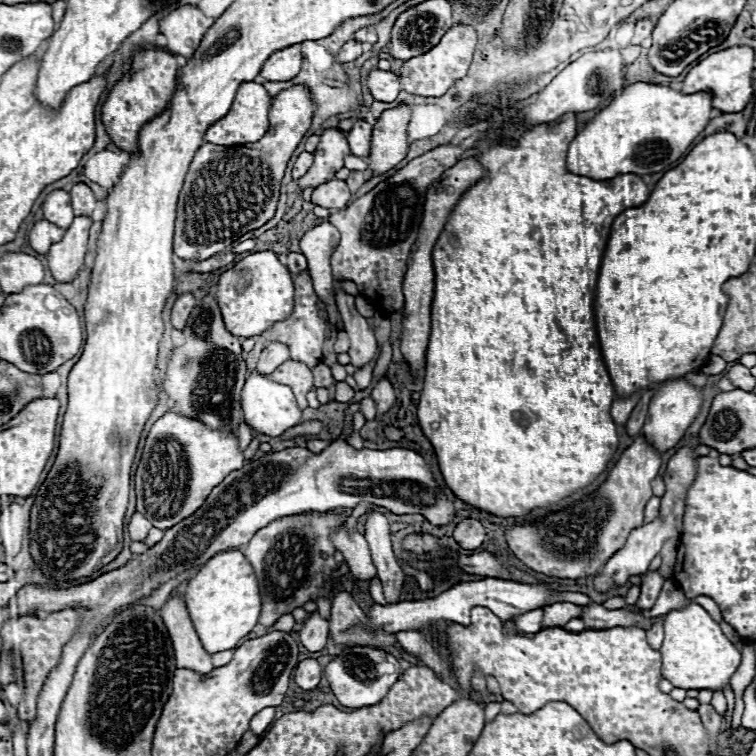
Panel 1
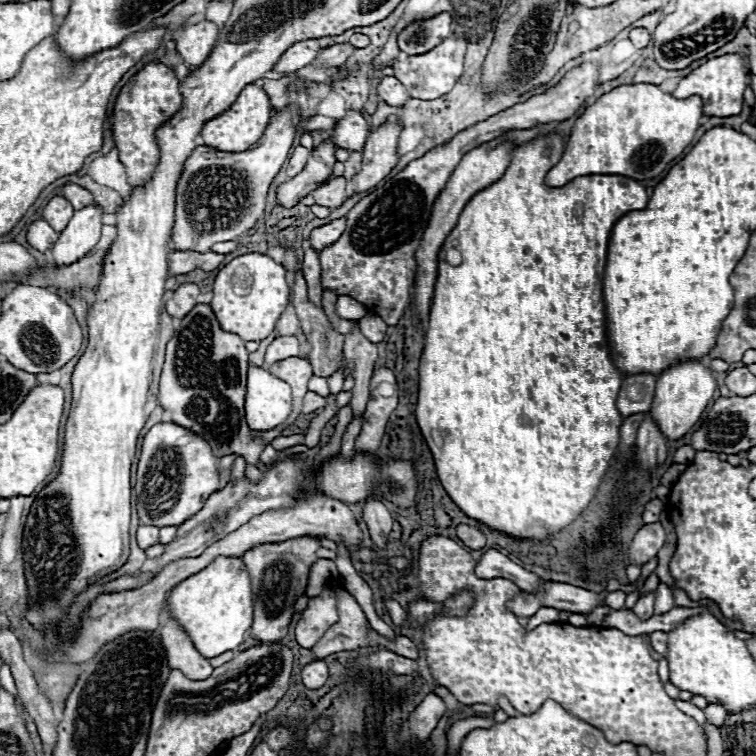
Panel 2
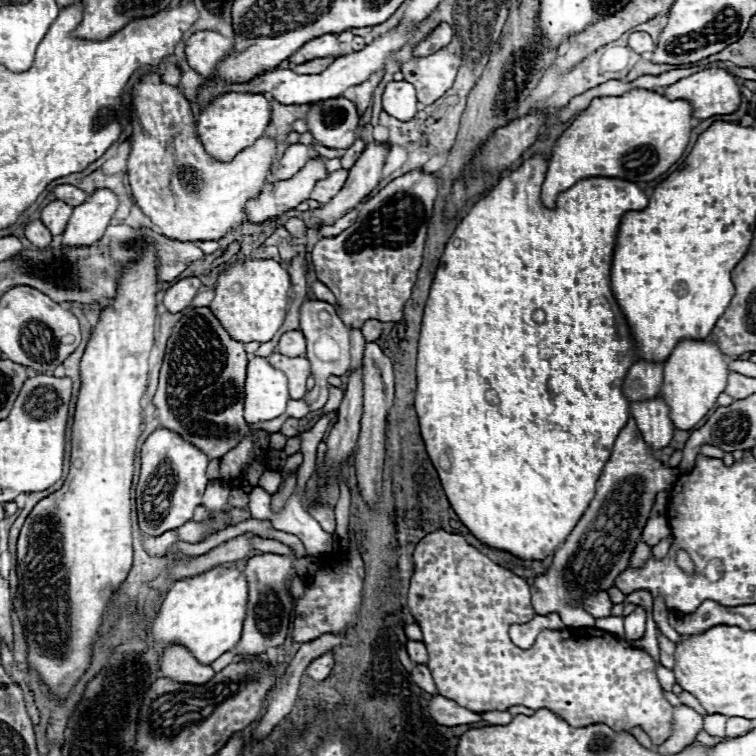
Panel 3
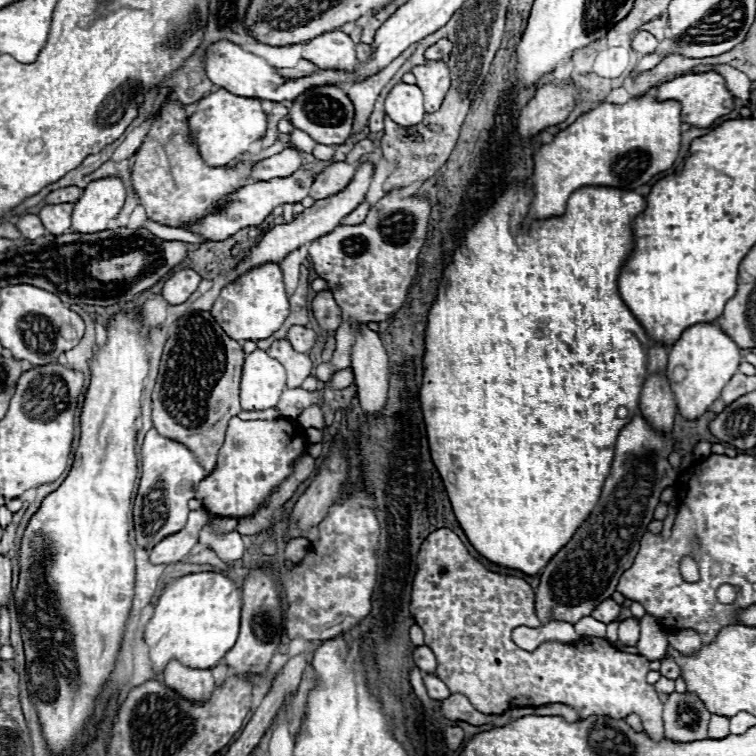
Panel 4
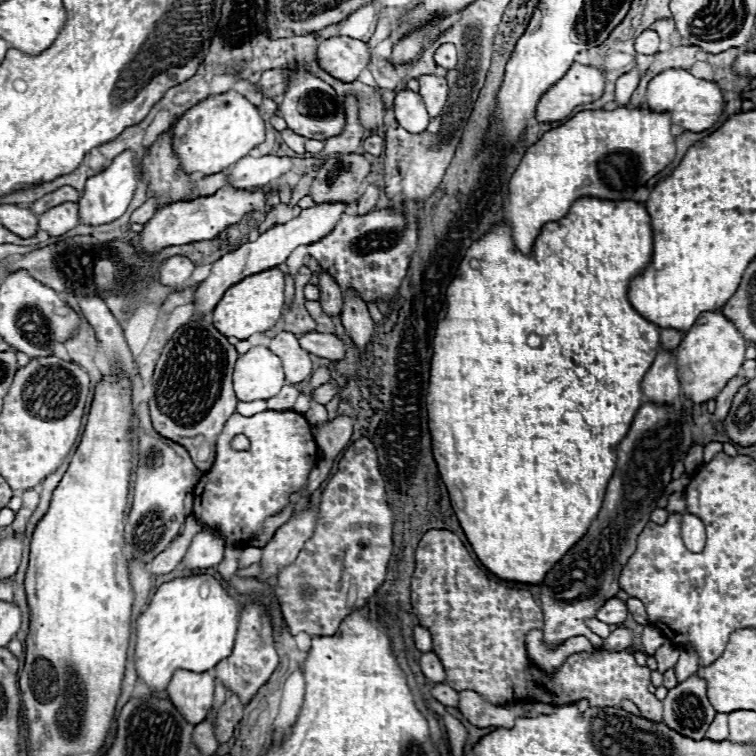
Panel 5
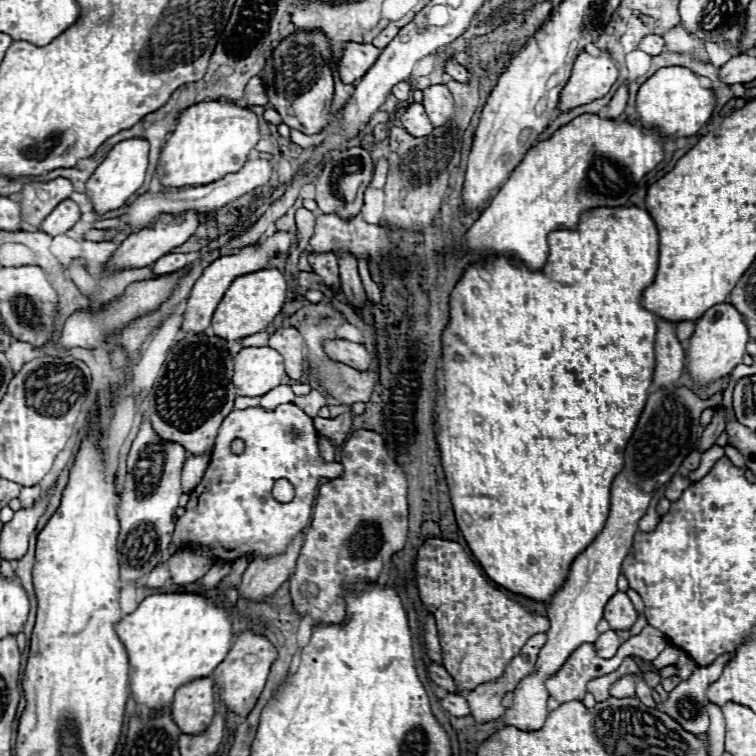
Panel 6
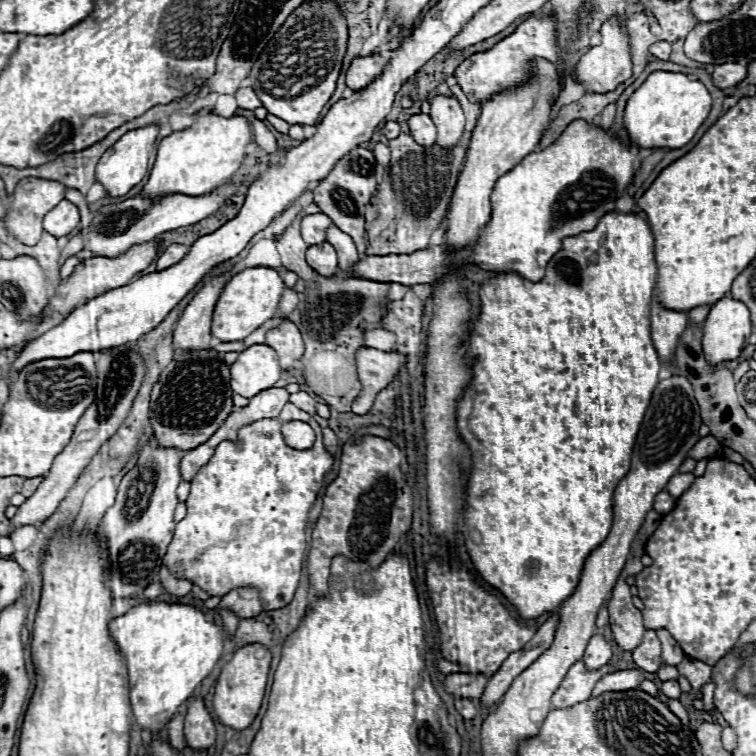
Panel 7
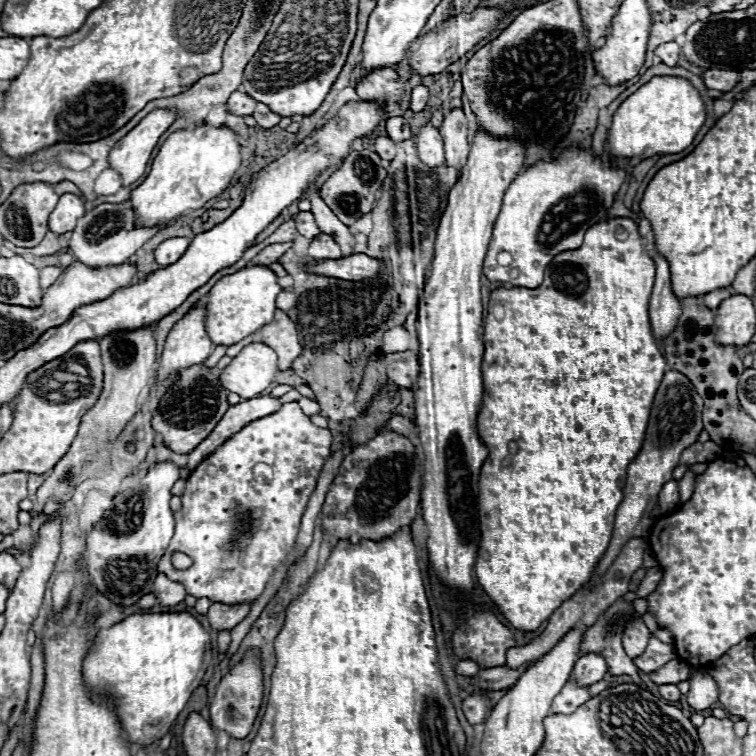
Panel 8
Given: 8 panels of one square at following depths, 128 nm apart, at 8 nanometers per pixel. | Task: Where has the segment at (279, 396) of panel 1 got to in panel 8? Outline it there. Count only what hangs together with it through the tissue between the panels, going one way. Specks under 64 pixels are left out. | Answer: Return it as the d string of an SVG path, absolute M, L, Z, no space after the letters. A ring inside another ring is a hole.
M252 342L224 368L220 382L228 392L250 400L270 386L276 372L276 352L266 344Z

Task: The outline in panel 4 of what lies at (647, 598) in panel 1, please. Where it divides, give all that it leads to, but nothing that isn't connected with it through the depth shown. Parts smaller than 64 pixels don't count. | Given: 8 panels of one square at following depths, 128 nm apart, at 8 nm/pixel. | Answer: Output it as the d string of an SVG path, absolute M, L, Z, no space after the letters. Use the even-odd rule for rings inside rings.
M628 618L618 626L618 646L636 646L640 634L640 622L636 618Z

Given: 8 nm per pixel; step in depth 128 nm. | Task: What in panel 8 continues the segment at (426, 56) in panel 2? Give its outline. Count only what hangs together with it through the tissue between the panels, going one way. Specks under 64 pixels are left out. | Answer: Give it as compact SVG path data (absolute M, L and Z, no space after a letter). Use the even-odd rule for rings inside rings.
M456 108L450 114L446 114L440 132L444 138L444 150L446 150L448 166L462 170L462 166L470 154L470 142L468 142L464 112L460 108Z

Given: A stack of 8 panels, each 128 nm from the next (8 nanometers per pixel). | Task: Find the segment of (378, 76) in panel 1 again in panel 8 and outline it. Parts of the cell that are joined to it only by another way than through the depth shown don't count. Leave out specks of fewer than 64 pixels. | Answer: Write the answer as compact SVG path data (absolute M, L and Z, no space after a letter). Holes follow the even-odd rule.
M432 126L420 128L420 132L416 134L416 146L418 146L420 158L426 166L438 168L438 166L446 164L444 142L442 142L442 136L436 128L432 128Z

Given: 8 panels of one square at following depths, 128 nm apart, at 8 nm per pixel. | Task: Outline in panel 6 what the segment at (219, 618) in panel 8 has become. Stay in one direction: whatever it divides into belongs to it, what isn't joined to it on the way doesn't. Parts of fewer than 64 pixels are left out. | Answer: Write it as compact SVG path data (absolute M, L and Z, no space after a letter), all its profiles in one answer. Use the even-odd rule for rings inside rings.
M300 532L294 538L290 548L282 556L268 558L268 560L258 558L250 562L242 576L242 584L238 586L238 596L250 602L262 602L270 598L294 572L296 558L302 548L302 538L304 538L304 532Z

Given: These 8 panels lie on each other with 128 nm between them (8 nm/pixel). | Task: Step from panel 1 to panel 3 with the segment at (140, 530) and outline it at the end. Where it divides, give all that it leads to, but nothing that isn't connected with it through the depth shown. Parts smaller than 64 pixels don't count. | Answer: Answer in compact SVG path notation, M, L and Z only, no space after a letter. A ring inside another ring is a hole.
M170 530L170 532L164 532L162 536L154 536L154 538L148 536L148 538L144 538L144 550L150 556L164 556L178 542L182 542L182 540L178 538L178 534L174 530Z

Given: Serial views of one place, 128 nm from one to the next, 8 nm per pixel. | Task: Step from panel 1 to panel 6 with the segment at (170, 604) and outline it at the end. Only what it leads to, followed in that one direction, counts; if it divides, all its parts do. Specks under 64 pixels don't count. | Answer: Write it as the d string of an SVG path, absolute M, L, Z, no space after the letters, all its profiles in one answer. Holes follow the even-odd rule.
M198 678L178 688L172 704L172 718L184 734L204 732L214 716L214 682Z

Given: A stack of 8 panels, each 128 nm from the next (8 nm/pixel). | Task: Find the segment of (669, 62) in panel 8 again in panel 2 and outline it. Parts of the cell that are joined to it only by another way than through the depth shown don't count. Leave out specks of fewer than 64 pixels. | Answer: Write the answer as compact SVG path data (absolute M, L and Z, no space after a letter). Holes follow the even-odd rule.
M634 28L634 30L630 32L630 40L632 40L632 44L634 44L636 48L646 48L648 42L650 42L650 34L648 34L646 28Z

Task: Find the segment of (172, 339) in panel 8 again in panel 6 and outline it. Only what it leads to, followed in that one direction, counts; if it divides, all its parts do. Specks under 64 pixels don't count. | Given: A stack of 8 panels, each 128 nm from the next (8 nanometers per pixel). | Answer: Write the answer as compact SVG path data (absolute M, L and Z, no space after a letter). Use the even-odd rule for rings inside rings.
M276 232L262 246L248 246L248 248L242 248L238 254L222 256L216 262L212 262L204 270L204 276L200 276L200 280L192 288L192 294L190 294L188 304L186 304L184 320L182 320L182 330L188 332L188 334L206 334L206 330L210 326L210 320L212 320L212 314L214 314L218 302L222 300L226 288L232 284L232 280L238 278L238 276L242 276L242 274L248 274L248 272L264 270L266 264L270 262L270 258L274 258L278 252L286 252L290 248L290 244L294 244L294 236L292 234L288 234L288 232Z

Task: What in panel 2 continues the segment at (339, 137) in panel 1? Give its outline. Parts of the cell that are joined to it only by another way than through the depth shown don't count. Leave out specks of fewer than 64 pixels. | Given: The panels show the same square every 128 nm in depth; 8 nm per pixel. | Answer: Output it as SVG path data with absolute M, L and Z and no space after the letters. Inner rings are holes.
M326 140L318 148L314 148L306 168L298 176L294 176L278 186L276 204L284 206L284 208L292 208L304 196L308 196L312 190L316 190L322 182L326 182L332 176L332 166L336 162L334 150L336 150L336 146L330 140Z

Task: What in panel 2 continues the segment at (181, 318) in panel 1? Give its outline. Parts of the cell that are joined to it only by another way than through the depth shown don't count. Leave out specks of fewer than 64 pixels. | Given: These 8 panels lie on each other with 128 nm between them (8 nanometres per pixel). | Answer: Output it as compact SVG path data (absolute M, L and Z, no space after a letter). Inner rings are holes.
M182 284L174 290L174 296L166 302L166 312L174 318L182 318L186 316L186 312L190 312L190 308L196 306L196 296L200 294L198 284Z

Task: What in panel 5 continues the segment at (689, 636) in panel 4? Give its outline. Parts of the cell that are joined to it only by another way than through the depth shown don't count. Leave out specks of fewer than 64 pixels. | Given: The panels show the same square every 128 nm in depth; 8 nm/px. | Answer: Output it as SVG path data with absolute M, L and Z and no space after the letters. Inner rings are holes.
M682 656L682 658L678 660L678 664L674 666L674 672L676 672L678 682L686 680L694 670L696 670L696 662L694 662L692 658L688 658L688 656Z

